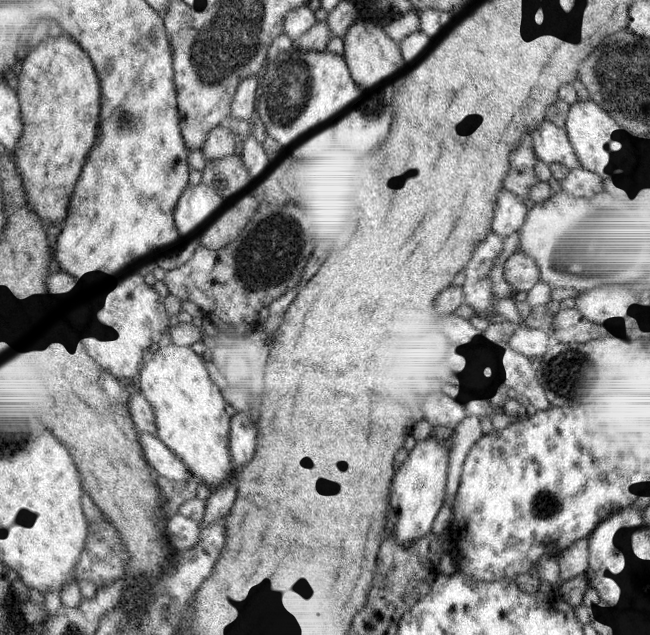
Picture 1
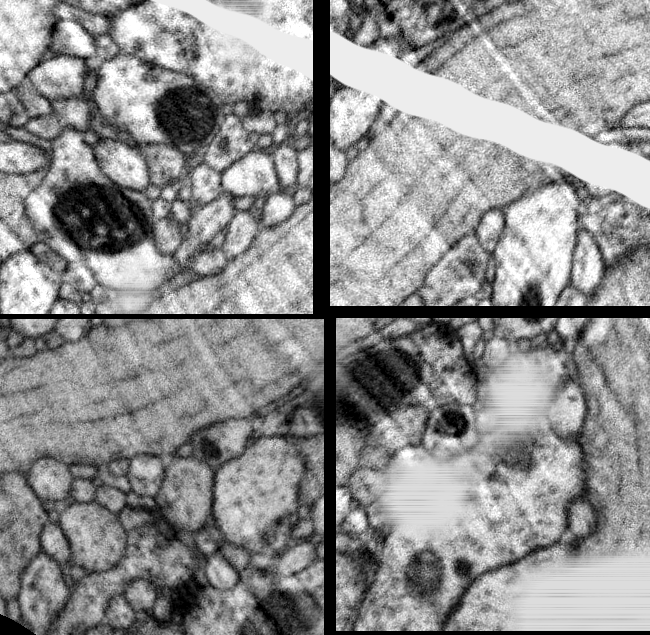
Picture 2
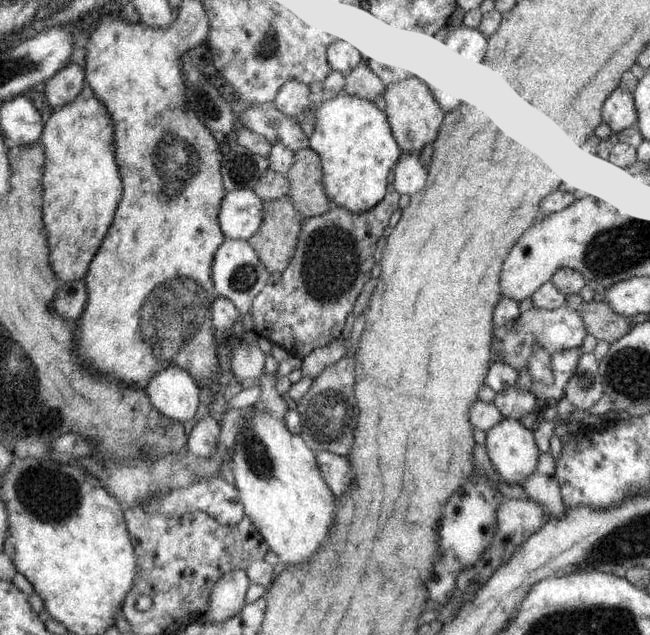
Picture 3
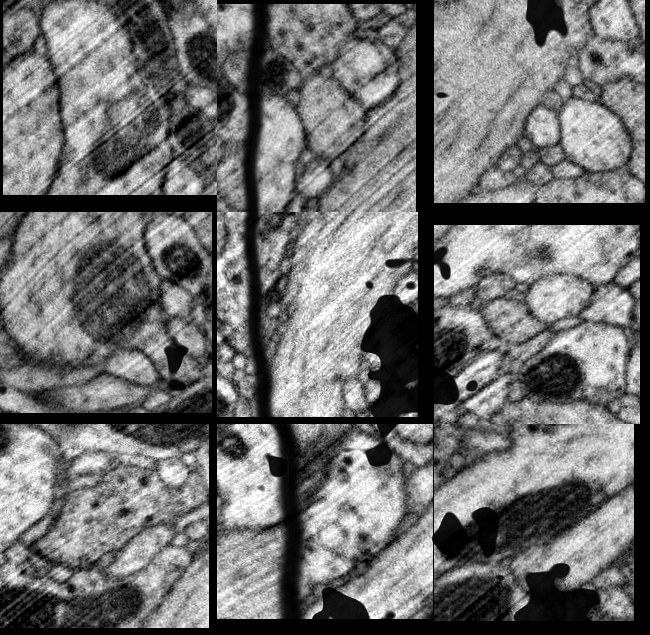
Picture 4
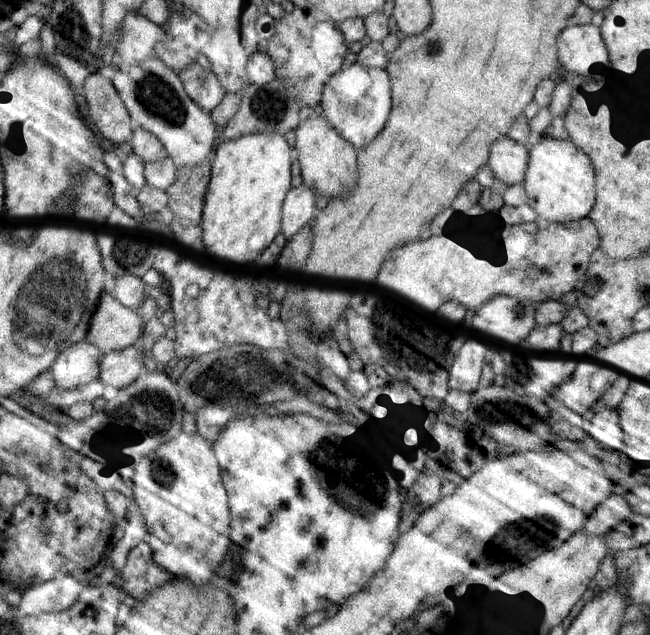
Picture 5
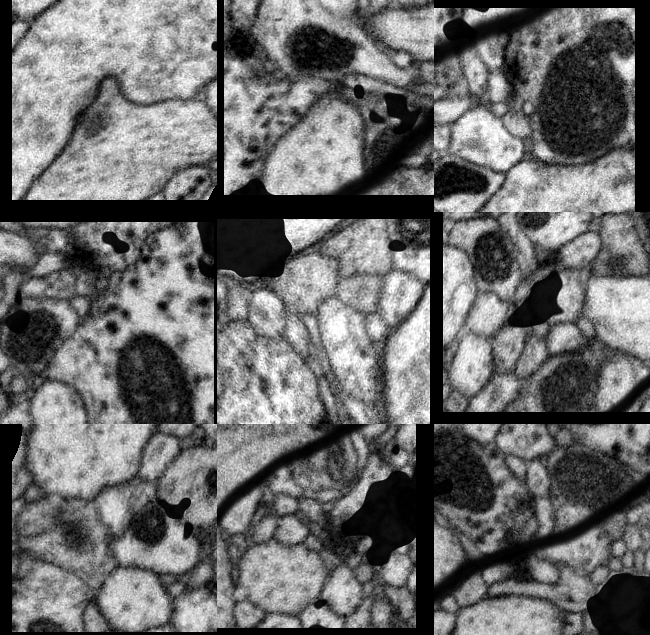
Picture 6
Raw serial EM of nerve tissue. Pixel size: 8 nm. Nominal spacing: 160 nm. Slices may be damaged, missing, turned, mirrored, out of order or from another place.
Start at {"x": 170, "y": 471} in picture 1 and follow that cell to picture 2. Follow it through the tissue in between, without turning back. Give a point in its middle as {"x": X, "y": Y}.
{"x": 588, "y": 273}

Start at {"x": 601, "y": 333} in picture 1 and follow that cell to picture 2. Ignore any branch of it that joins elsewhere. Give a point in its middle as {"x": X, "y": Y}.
{"x": 166, "y": 165}

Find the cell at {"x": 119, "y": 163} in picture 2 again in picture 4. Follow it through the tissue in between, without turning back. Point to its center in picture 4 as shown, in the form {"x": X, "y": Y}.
{"x": 556, "y": 297}

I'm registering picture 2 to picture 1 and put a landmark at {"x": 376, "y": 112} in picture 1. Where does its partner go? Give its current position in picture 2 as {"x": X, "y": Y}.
{"x": 199, "y": 438}

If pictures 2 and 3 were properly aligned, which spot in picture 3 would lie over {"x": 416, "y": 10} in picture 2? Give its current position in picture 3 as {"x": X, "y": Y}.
{"x": 503, "y": 558}

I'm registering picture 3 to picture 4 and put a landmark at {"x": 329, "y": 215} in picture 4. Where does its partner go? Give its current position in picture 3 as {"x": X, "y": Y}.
{"x": 414, "y": 229}

